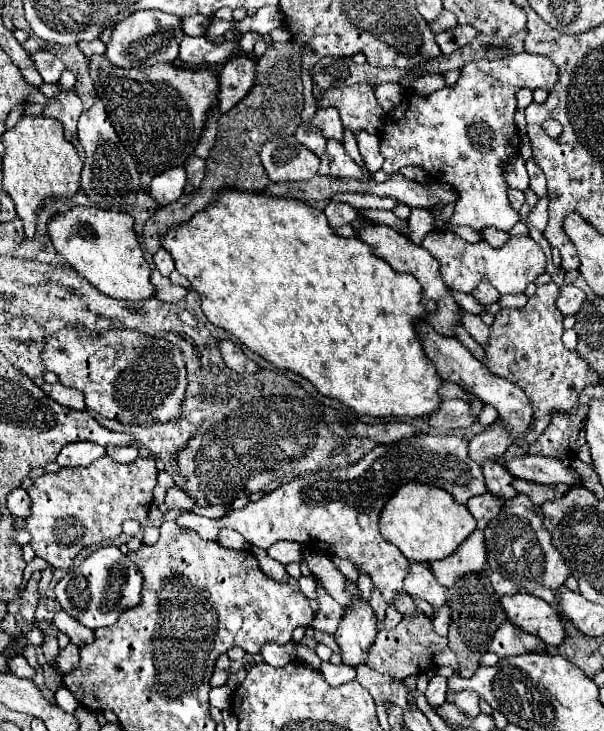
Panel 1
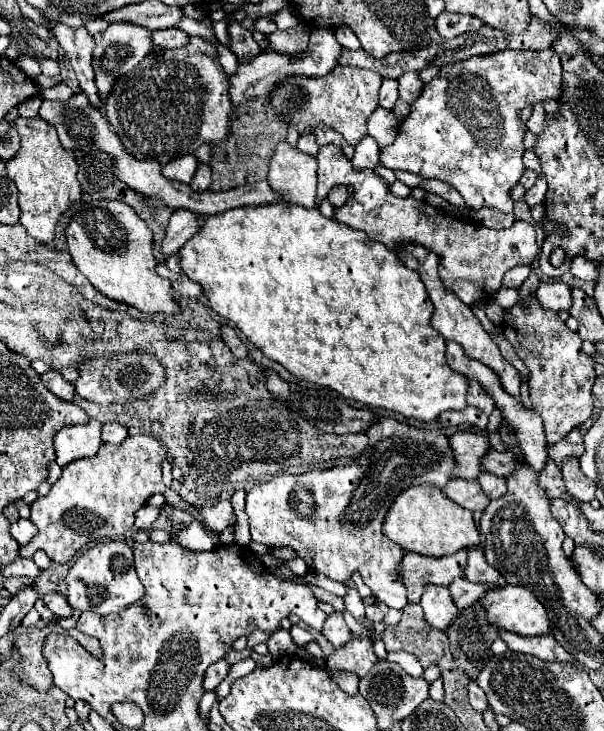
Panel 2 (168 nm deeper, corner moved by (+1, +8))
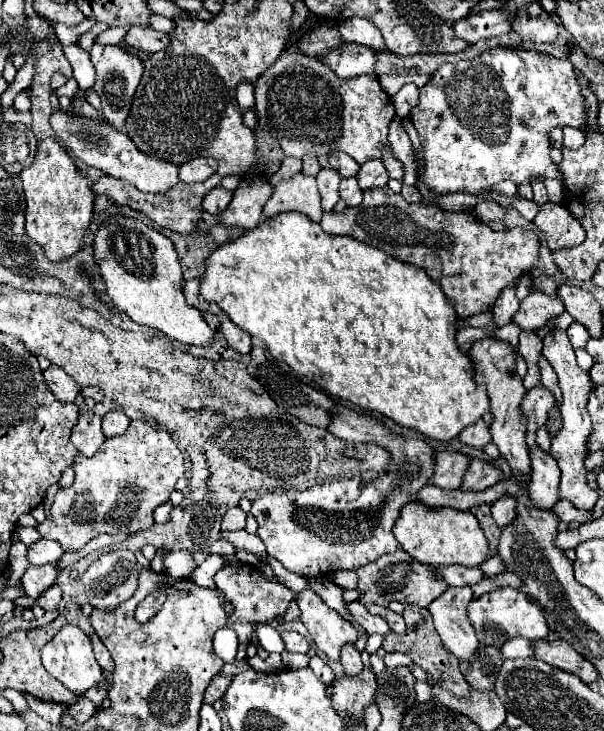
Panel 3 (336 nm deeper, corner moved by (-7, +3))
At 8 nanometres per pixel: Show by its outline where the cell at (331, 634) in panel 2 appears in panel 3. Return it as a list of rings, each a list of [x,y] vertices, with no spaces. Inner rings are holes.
[[[347,643],[347,647],[343,647],[341,651],[341,665],[347,671],[347,675],[357,675],[363,671],[363,663],[361,663],[361,653],[357,651],[355,643]]]

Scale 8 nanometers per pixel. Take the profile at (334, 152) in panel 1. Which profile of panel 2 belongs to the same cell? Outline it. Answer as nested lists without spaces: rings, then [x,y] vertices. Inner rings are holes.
[[[323,146],[316,156],[317,198],[327,198],[331,188],[337,185],[351,186],[353,196],[343,208],[337,208],[333,218],[355,230],[365,232],[371,240],[397,252],[401,244],[421,244],[429,252],[439,256],[439,276],[443,286],[451,290],[463,304],[473,306],[481,302],[481,296],[491,296],[501,288],[501,278],[507,270],[521,264],[533,264],[537,258],[535,228],[529,222],[515,220],[507,230],[491,230],[479,222],[465,222],[453,212],[443,212],[427,202],[411,196],[397,198],[389,192],[389,184],[379,178],[373,170],[353,170],[351,162],[343,158],[337,146]]]

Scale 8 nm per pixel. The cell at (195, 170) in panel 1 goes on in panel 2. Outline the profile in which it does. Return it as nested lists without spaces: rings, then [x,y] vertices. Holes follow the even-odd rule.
[[[199,164],[199,170],[191,182],[191,188],[195,192],[205,192],[211,186],[211,168],[207,164]]]

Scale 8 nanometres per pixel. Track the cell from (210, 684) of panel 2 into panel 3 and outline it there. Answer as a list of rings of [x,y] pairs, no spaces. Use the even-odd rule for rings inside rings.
[[[225,673],[215,675],[213,681],[211,681],[211,685],[209,685],[207,691],[205,691],[203,701],[205,701],[205,703],[215,703],[217,699],[221,699],[221,697],[225,695],[225,691],[227,691],[231,679],[233,679],[233,675],[225,675]]]

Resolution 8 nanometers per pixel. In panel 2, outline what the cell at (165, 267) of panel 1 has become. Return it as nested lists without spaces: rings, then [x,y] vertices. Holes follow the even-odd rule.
[[[185,208],[175,210],[171,220],[169,220],[167,232],[165,232],[165,240],[161,244],[161,250],[163,250],[165,258],[175,254],[179,250],[179,246],[183,246],[193,234],[197,234],[201,224],[203,222],[201,222],[199,214],[195,214],[191,210],[185,210]]]

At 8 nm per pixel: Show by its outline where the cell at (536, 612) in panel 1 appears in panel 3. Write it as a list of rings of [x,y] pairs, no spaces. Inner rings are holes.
[[[499,587],[495,591],[481,595],[479,599],[473,599],[469,603],[469,621],[477,629],[479,641],[485,645],[495,645],[495,647],[501,647],[505,641],[513,637],[525,637],[525,639],[537,641],[549,635],[543,609],[535,605],[523,591],[511,589],[511,587]]]

